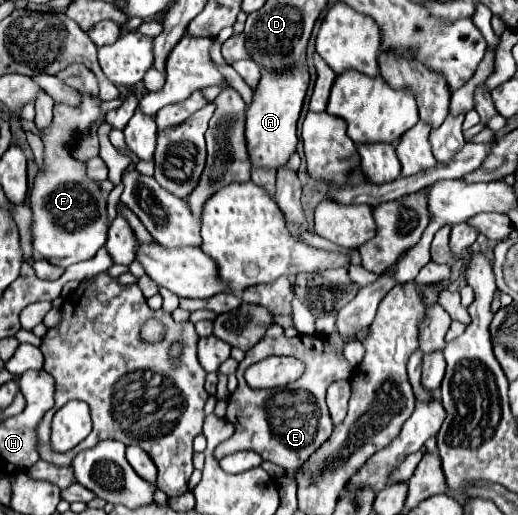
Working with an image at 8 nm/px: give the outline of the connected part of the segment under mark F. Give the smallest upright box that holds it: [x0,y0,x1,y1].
[31,94,107,268]

